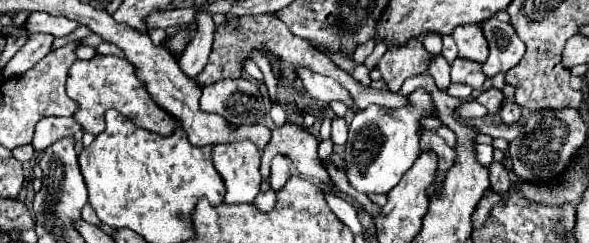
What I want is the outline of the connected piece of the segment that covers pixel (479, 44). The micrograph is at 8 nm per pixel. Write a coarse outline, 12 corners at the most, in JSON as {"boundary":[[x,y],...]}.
{"boundary":[[479,25],[453,31],[459,57],[485,63],[489,47]]}

